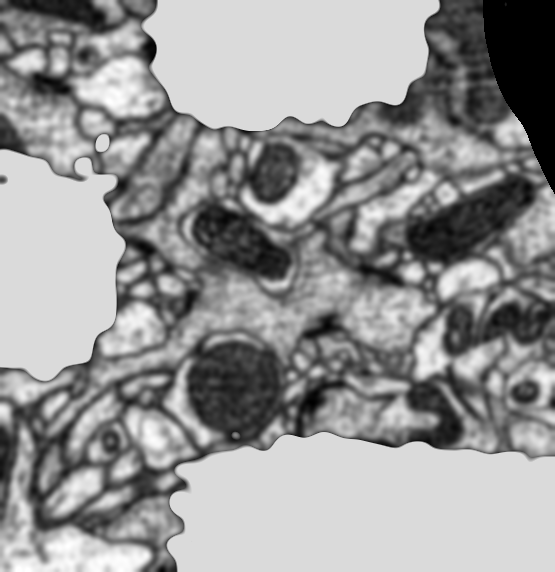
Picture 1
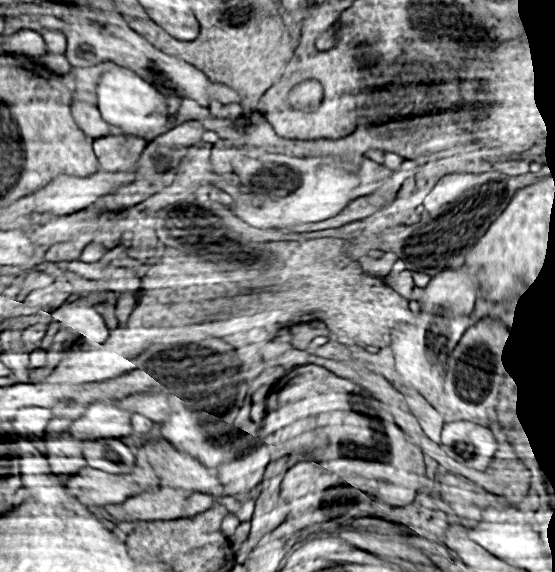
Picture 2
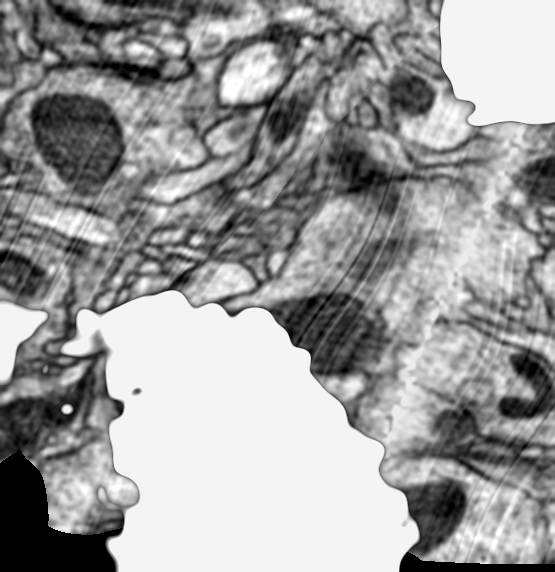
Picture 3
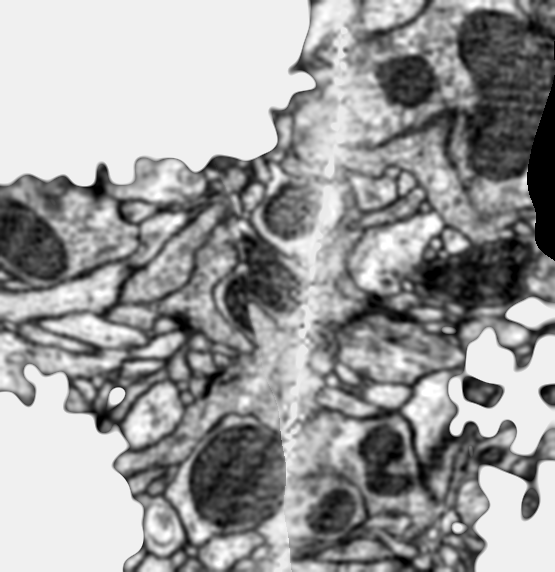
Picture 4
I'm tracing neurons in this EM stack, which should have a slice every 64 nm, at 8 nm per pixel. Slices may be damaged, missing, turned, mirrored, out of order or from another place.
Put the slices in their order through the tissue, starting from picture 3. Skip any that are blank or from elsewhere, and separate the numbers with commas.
3, 2, 1, 4

